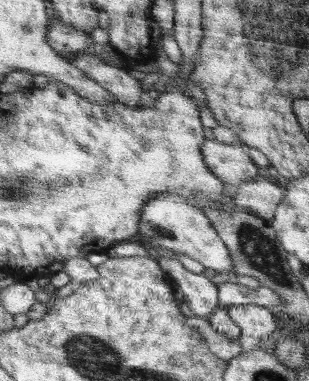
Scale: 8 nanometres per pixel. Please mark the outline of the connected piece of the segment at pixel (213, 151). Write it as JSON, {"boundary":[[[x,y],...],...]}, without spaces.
{"boundary":[[[216,139],[206,140],[201,146],[206,166],[225,184],[239,186],[260,177],[258,167],[240,144],[226,144]]]}

